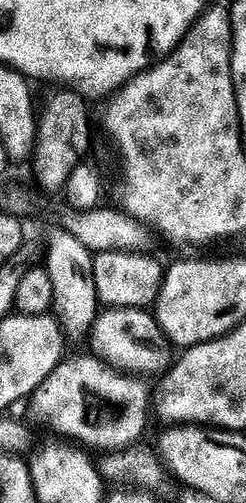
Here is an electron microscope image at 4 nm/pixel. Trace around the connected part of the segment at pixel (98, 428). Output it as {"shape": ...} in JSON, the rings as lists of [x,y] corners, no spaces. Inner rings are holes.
{"shape":[[[69,356],[58,367],[54,367],[54,371],[32,394],[32,409],[42,424],[49,425],[54,432],[64,437],[77,437],[81,441],[77,442],[89,450],[100,449],[101,454],[106,454],[133,448],[144,433],[144,419],[148,415],[148,404],[151,401],[153,404],[154,393],[152,395],[148,390],[144,382],[147,380],[143,376],[121,373],[99,357],[87,356]],[[99,405],[117,405],[120,408],[116,425],[100,421],[99,415],[95,413]]]}

